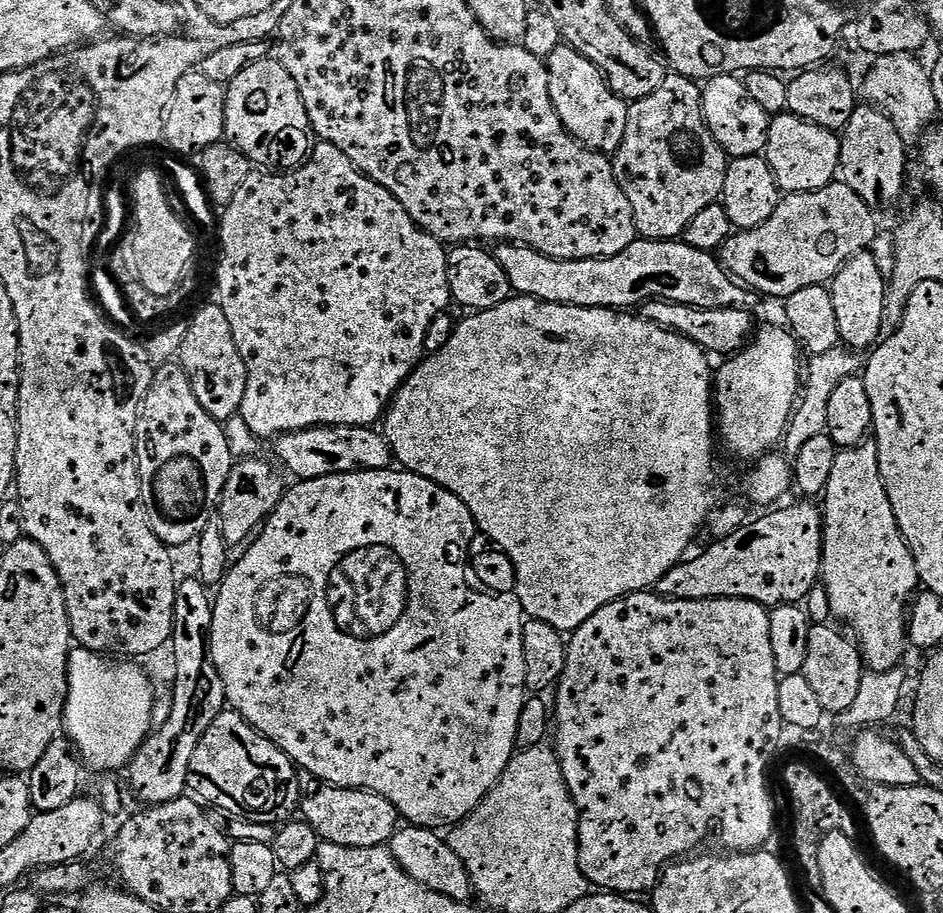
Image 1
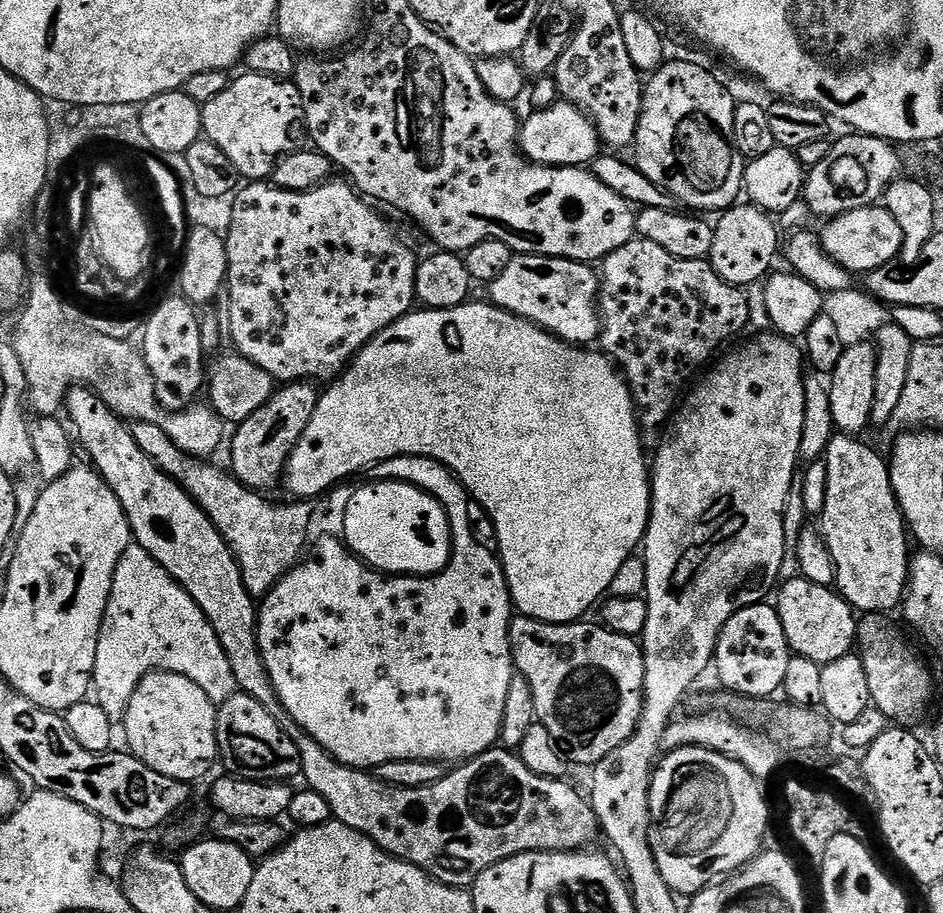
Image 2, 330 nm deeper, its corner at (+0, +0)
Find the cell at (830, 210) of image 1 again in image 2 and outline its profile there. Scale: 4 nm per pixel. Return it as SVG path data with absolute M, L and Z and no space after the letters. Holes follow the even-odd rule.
M883 206L850 210L841 216L831 217L825 224L828 225L818 232L820 244L834 262L841 264L851 274L867 274L893 263L904 247L898 222Z

